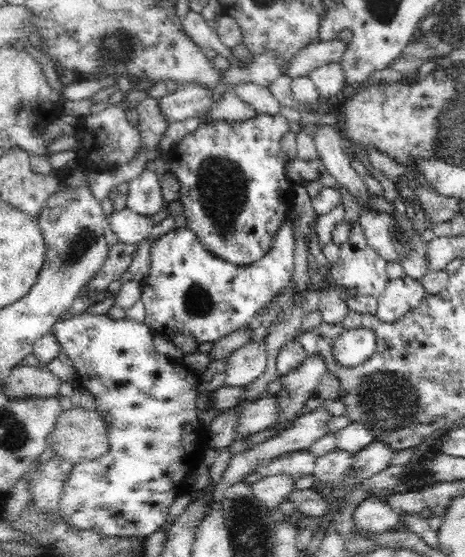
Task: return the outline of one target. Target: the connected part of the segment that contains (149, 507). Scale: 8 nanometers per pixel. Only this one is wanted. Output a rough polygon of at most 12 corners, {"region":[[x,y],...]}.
{"region":[[64,314],[54,337],[109,449],[59,514],[148,537],[200,453],[200,374],[144,321]]}

